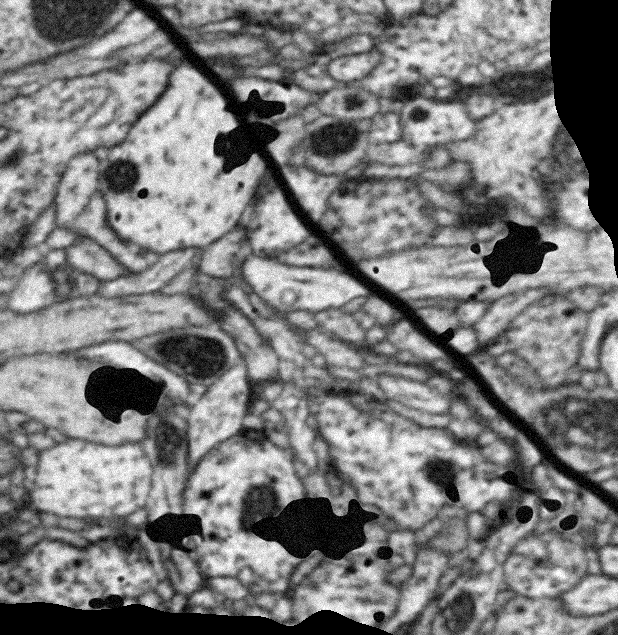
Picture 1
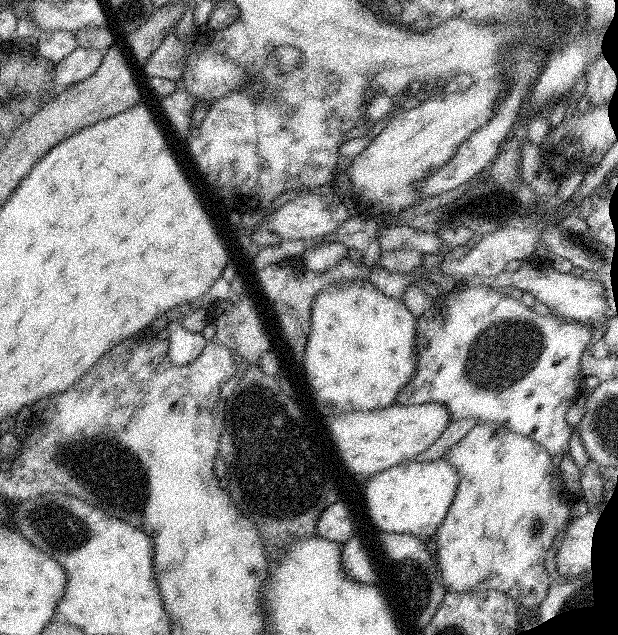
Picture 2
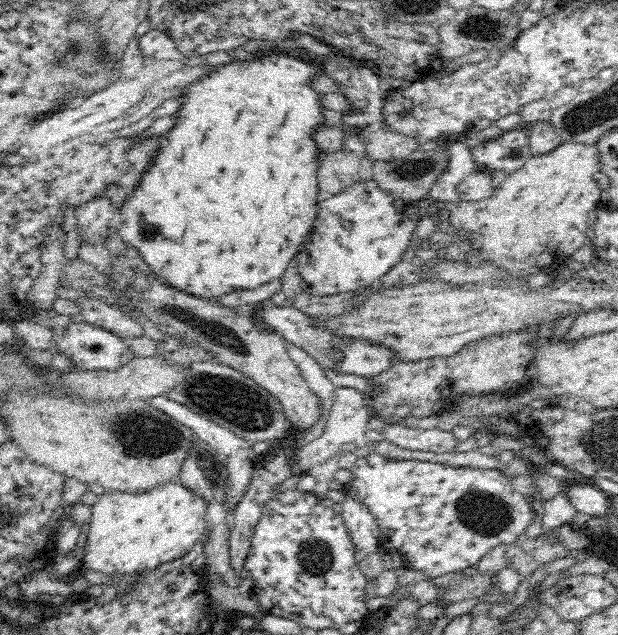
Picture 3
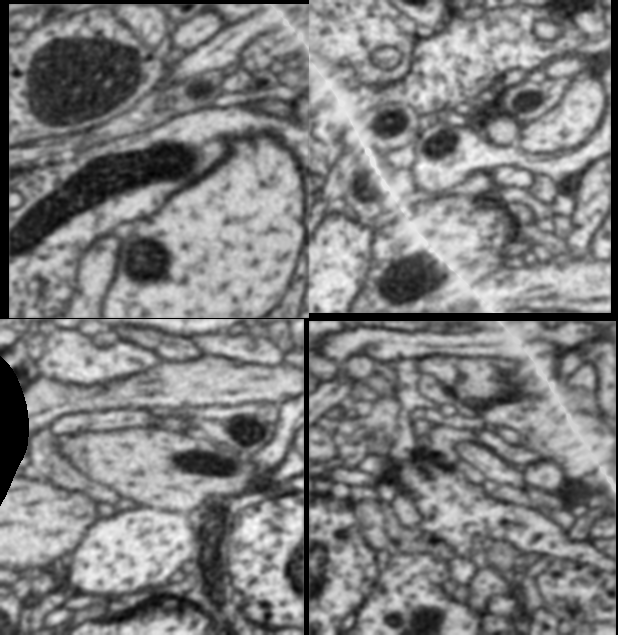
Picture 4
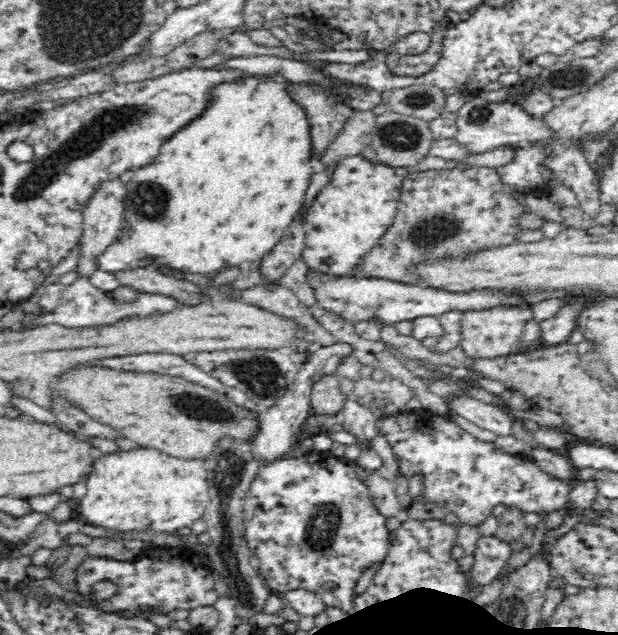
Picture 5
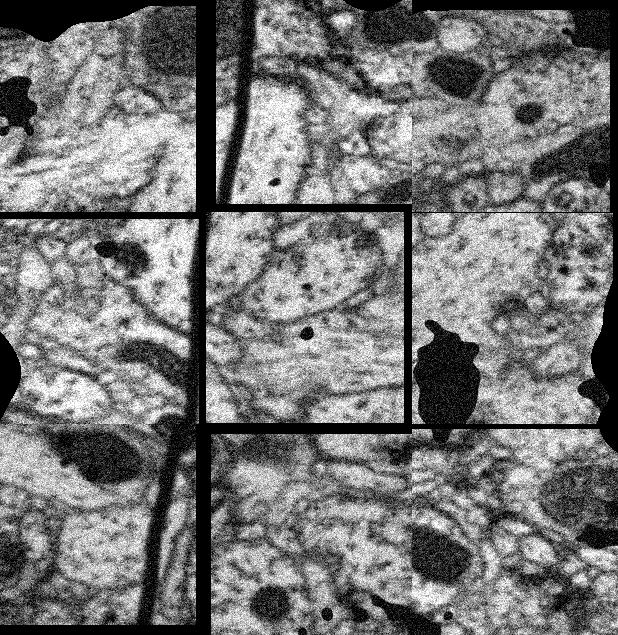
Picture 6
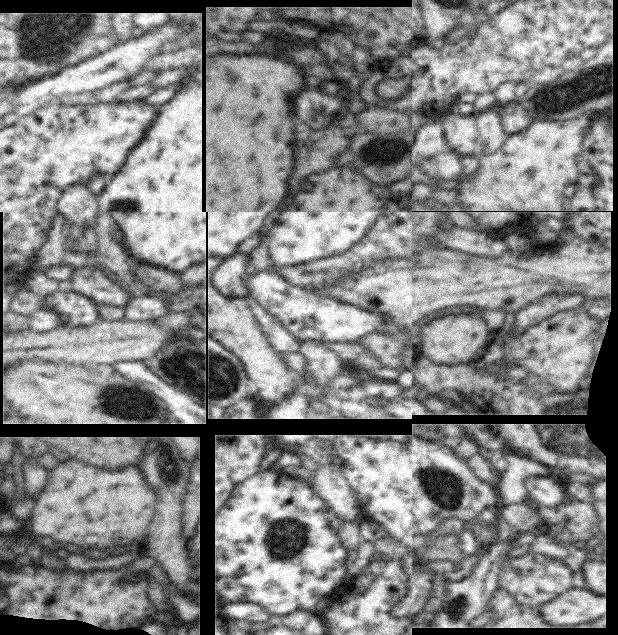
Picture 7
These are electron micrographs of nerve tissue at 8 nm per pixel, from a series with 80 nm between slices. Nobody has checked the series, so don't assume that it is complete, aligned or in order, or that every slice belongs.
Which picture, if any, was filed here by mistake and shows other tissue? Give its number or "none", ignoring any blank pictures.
2

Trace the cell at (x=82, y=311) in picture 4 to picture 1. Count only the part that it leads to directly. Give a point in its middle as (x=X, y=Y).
(x=80, y=181)

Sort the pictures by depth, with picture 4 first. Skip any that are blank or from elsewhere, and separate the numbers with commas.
4, 5, 1, 7, 3, 6

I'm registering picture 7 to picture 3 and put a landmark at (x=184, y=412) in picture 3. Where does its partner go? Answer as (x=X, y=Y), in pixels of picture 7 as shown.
(x=152, y=379)

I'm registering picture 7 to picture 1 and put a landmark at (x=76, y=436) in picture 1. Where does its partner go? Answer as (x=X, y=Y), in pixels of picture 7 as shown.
(x=82, y=458)

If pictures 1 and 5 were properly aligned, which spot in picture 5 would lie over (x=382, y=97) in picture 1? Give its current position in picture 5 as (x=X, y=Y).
(x=447, y=97)

